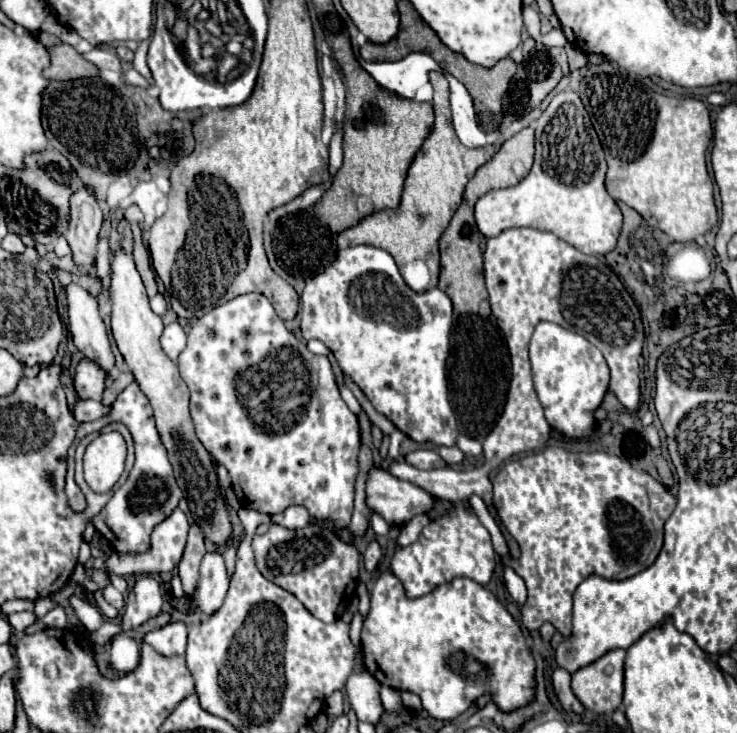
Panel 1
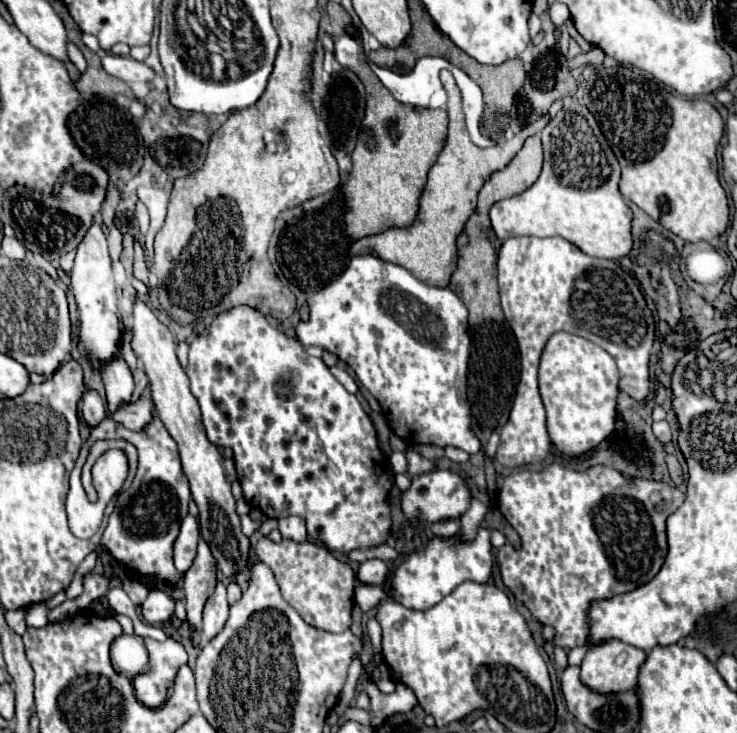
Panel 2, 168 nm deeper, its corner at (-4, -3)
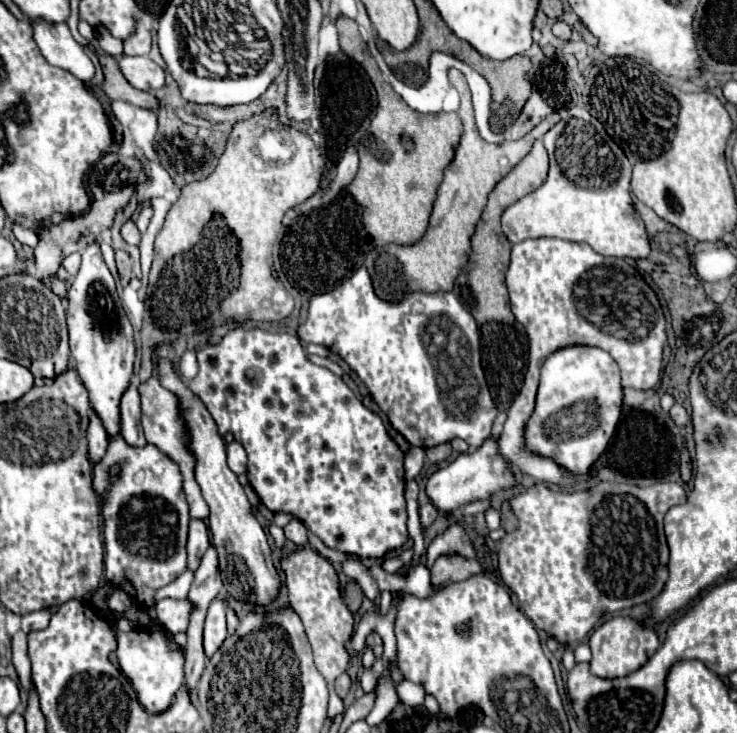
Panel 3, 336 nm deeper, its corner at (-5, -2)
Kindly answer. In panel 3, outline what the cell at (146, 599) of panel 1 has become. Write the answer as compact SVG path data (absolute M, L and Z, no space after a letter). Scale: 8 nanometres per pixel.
M164 598L156 602L156 616L158 622L172 634L184 632L188 628L188 616L192 610L192 604L188 600L174 600L174 598Z

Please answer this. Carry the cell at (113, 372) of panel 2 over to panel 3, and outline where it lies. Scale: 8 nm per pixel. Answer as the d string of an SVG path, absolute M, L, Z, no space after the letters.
M130 384L120 400L120 434L130 446L144 446L146 438L140 426L140 396L138 388Z

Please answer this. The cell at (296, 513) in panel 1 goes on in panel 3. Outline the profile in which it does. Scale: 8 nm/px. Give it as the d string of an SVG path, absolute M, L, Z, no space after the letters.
M290 520L284 526L284 534L288 540L292 540L296 546L304 546L308 542L308 530L300 520Z

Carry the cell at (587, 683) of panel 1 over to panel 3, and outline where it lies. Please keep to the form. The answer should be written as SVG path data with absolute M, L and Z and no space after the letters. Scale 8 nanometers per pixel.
M612 618L598 626L590 634L590 650L592 650L592 660L590 660L590 672L598 678L624 678L650 660L656 650L660 648L658 636L654 630L644 628L638 620L632 618Z

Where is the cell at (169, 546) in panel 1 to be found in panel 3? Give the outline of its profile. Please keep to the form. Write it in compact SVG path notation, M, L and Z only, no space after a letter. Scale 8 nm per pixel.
M190 520L190 530L188 530L188 544L186 544L186 552L188 552L188 570L196 570L202 554L206 552L206 548L210 546L210 536L208 536L208 528L202 520Z

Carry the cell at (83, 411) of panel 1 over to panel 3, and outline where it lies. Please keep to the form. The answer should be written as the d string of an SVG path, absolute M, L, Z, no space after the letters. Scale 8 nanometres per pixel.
M150 376L148 382L140 384L140 398L142 398L142 428L144 428L144 434L146 434L146 440L150 444L158 446L174 462L178 462L178 466L182 470L182 476L184 476L184 492L186 492L188 504L190 504L190 516L204 520L208 516L208 510L206 510L206 502L200 494L200 486L194 480L194 458L190 456L190 452L184 446L188 438L184 434L184 426L182 426L182 420L180 420L178 398L172 392L168 392L166 388L160 386L158 376Z

